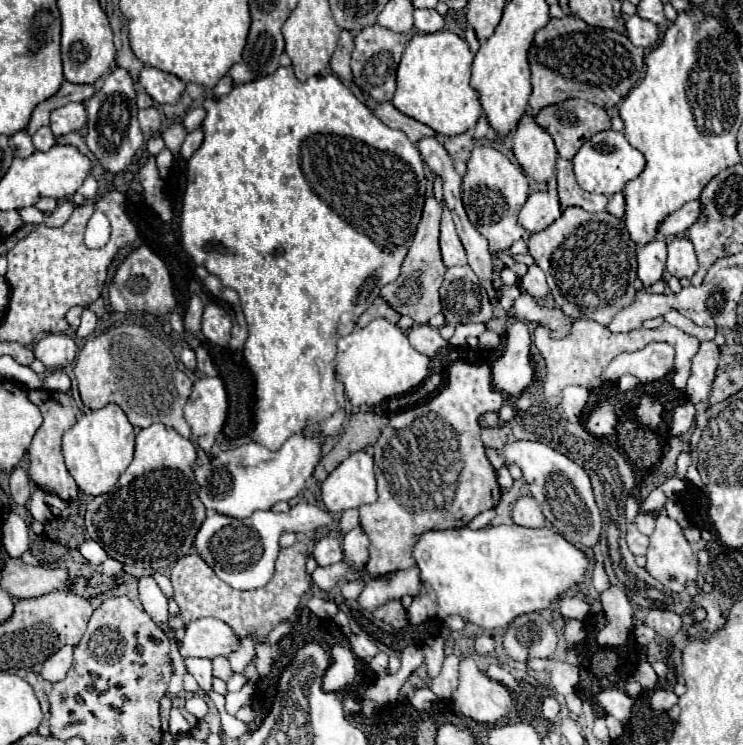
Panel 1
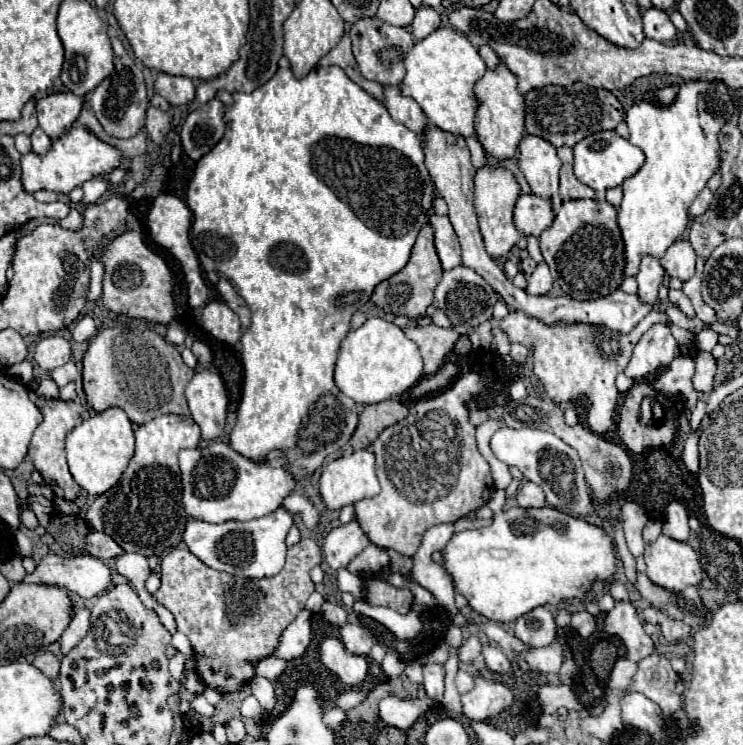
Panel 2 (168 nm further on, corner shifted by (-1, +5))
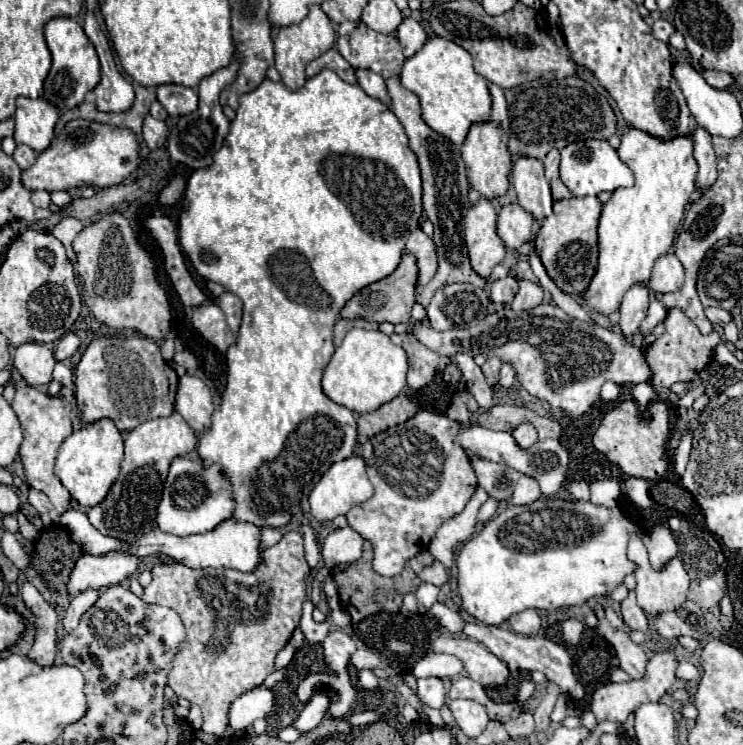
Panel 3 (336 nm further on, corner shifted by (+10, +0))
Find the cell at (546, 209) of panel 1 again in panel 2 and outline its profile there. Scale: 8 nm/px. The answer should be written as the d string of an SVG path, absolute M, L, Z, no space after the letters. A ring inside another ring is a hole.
M533 194L519 196L513 212L513 222L521 234L539 236L553 222L551 202Z

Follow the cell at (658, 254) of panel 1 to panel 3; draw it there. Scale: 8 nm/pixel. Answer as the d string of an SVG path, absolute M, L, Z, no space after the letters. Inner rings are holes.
M638 283L630 287L620 305L620 329L622 333L632 339L638 333L638 327L648 311L648 287Z

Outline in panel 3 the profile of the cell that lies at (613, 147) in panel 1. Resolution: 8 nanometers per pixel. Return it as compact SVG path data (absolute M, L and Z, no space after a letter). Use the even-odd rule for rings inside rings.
M600 139L576 141L566 145L560 153L562 153L560 177L562 183L572 191L572 195L598 195L602 191L614 191L618 187L634 185L634 173L618 157L616 149L612 149L608 141L600 141Z

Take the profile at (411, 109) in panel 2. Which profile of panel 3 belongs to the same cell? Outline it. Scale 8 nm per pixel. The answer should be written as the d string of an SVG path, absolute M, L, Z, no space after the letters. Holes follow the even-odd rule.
M356 71L356 77L358 77L358 85L364 89L366 95L382 101L384 105L390 107L388 103L388 89L386 89L386 83L384 79L378 75L378 73L372 73L372 71Z

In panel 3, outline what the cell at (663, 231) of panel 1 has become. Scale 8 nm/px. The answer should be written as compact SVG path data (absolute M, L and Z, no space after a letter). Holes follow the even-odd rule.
M702 127L694 131L694 159L698 161L696 189L712 187L716 181L716 153L712 149L712 135Z

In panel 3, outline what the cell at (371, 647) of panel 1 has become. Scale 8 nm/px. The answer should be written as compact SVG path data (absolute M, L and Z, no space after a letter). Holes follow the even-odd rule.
M334 629L334 631L330 631L330 635L322 643L322 647L324 647L326 663L338 673L348 667L350 656L356 651L356 642L342 629Z

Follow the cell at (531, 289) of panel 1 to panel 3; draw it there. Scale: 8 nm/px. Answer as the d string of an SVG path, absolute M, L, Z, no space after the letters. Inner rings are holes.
M520 279L518 283L520 283L520 291L512 301L512 309L518 313L518 311L538 307L542 303L542 287L528 279Z

